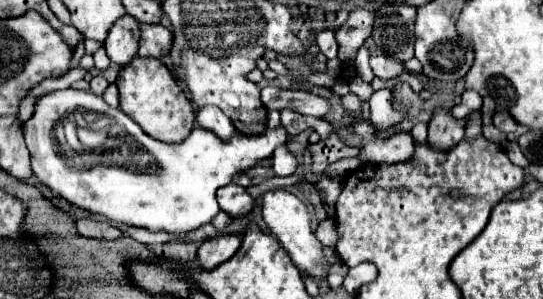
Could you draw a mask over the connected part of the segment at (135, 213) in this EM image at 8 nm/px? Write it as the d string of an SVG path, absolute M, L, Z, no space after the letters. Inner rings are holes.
M64 89L52 91L38 101L32 119L24 123L24 139L32 157L34 175L68 203L134 227L188 233L210 223L220 213L216 191L232 183L244 169L248 171L262 159L272 157L276 145L286 143L286 131L284 127L266 129L262 135L244 135L236 131L232 139L222 141L218 135L198 127L192 129L184 143L162 143L146 135L120 109L108 107L104 99L96 97L92 91ZM76 109L98 111L112 117L118 129L124 131L126 143L112 143L112 155L86 155L86 165L82 165L82 169L66 163L56 147L54 123Z

